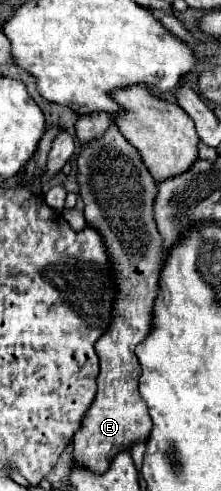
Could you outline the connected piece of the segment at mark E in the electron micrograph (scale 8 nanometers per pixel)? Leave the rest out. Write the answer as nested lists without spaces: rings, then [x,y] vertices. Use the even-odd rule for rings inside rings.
[[[111,125],[99,141],[83,147],[77,163],[85,219],[105,239],[119,289],[111,329],[95,343],[95,351],[101,359],[101,373],[97,377],[99,391],[95,403],[81,423],[81,429],[71,441],[73,463],[101,475],[109,469],[117,453],[129,451],[137,443],[145,443],[151,431],[147,405],[137,391],[141,367],[135,355],[135,347],[151,333],[153,327],[153,305],[159,295],[163,247],[161,235],[153,221],[151,205],[155,199],[157,183],[143,165],[139,151],[119,133],[115,125]]]

